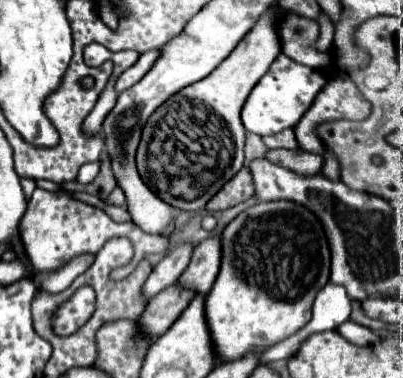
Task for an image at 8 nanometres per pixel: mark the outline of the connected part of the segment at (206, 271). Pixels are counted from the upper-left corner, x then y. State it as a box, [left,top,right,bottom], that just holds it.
[178,232,222,294]

